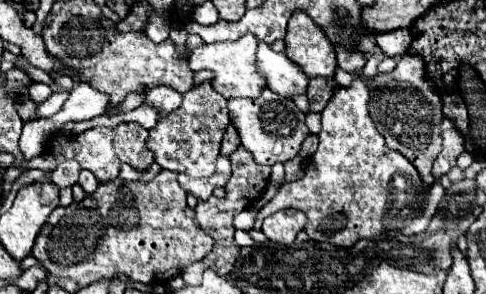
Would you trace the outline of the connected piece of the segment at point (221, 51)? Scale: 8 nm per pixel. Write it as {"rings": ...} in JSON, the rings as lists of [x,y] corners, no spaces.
{"rings":[[[247,33],[237,41],[223,41],[223,43],[211,43],[201,45],[191,51],[189,57],[189,69],[201,71],[211,69],[215,73],[215,79],[211,81],[213,89],[227,99],[241,99],[241,97],[259,97],[261,91],[267,87],[267,81],[263,75],[259,75],[259,69],[255,67],[255,53],[257,53],[257,37]]]}

